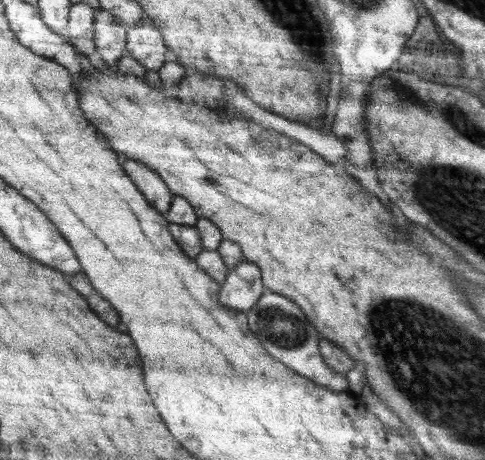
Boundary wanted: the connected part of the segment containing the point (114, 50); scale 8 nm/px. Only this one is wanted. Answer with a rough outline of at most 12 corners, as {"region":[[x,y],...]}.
{"region":[[98,9],[94,42],[115,68],[126,54],[127,30],[116,15]]}

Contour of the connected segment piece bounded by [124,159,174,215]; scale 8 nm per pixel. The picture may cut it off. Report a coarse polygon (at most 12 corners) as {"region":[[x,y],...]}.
{"region":[[136,160],[124,170],[152,207],[164,215],[173,195],[168,185]]}

